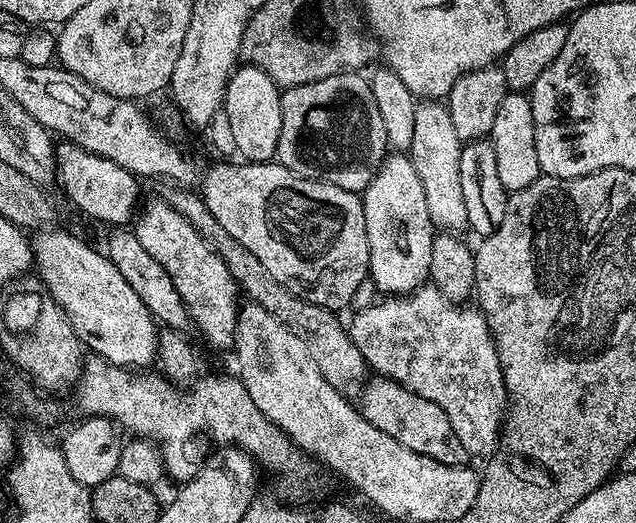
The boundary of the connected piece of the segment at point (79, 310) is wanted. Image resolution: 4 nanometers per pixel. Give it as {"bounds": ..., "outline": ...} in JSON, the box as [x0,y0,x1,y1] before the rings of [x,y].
{"bounds":[32,228,158,368],"outline":[[[41,228],[32,235],[33,260],[36,273],[45,283],[46,291],[65,309],[69,322],[75,328],[79,340],[86,351],[96,357],[106,358],[111,364],[126,368],[149,368],[154,365],[157,357],[158,323],[153,313],[139,300],[139,295],[131,289],[131,284],[123,280],[119,268],[111,264],[108,253],[88,246],[81,238],[76,238],[69,230],[53,230],[57,228]]]}

